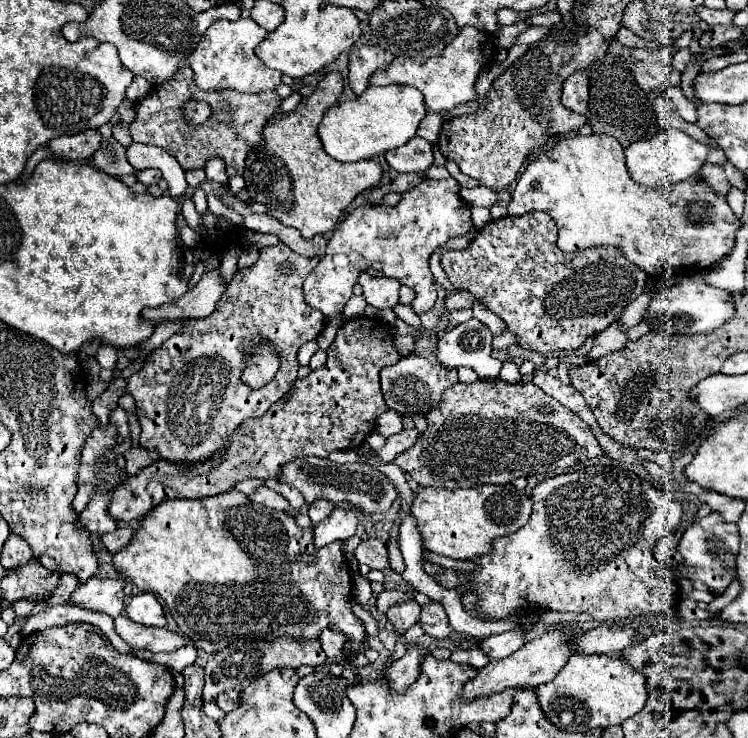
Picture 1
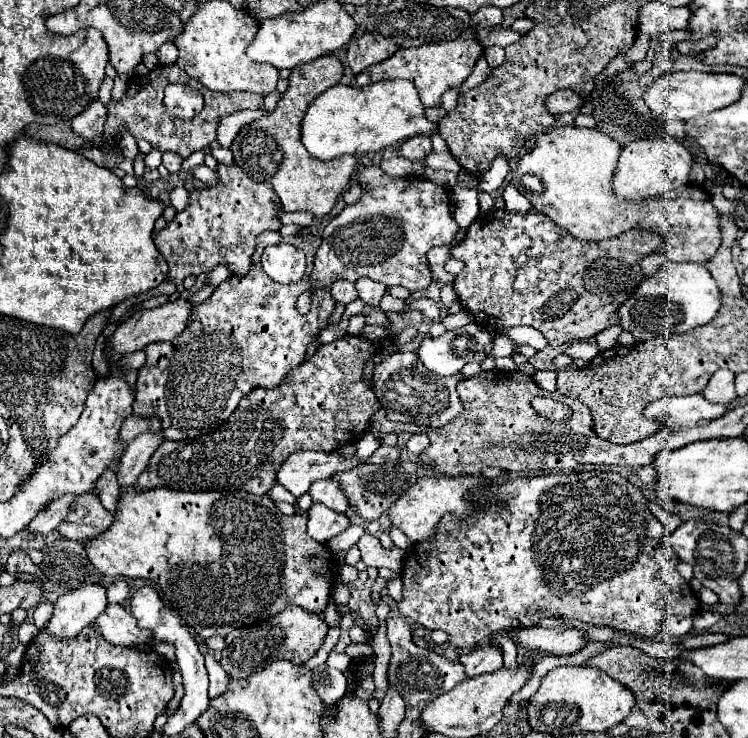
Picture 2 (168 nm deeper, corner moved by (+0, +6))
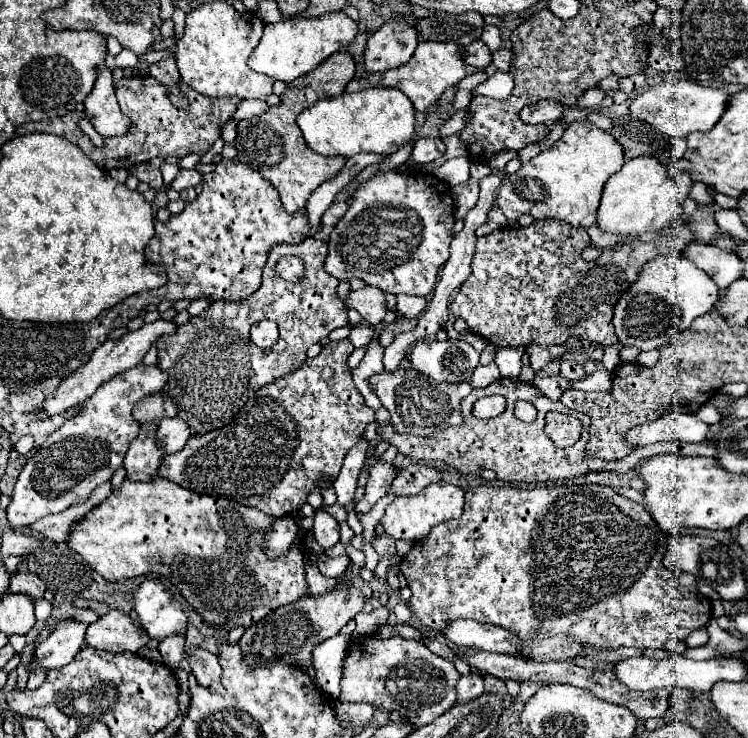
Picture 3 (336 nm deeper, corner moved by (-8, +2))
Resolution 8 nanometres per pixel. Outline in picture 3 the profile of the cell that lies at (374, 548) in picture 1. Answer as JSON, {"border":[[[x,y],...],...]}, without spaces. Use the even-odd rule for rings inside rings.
{"border":[[[385,495],[367,515],[361,515],[359,519],[361,519],[361,525],[363,525],[363,539],[367,541],[367,543],[371,543],[373,541],[373,531],[375,531],[375,525],[381,521],[381,517],[383,517],[383,513],[385,513],[385,507],[391,503],[395,499],[395,495]]]}

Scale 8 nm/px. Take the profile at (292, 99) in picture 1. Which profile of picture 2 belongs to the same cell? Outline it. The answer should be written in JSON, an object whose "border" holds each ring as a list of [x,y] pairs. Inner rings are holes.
{"border":[[[245,109],[245,111],[237,111],[233,115],[227,115],[219,121],[219,129],[217,129],[217,141],[221,147],[229,147],[235,139],[235,135],[239,133],[239,129],[243,125],[247,125],[249,121],[255,121],[255,117],[265,115],[265,111],[261,109]]]}

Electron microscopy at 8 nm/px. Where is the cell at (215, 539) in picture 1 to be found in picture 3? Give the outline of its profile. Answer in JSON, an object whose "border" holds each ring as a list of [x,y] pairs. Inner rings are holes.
{"border":[[[161,477],[153,481],[125,479],[123,485],[109,495],[109,499],[95,507],[95,511],[91,511],[83,523],[71,531],[67,543],[107,581],[121,581],[139,575],[165,577],[179,589],[183,599],[195,609],[203,623],[231,631],[233,627],[247,629],[265,615],[273,613],[279,605],[291,605],[297,599],[311,595],[305,579],[305,559],[309,555],[305,545],[307,531],[299,531],[293,541],[295,545],[291,545],[283,557],[271,559],[263,549],[263,541],[267,541],[273,521],[275,517],[259,509],[251,509],[233,499],[199,495]]]}

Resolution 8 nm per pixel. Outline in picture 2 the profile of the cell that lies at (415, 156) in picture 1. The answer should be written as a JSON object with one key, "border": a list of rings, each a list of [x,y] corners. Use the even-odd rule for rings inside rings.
{"border":[[[411,137],[399,149],[399,155],[405,157],[405,159],[411,159],[411,161],[425,159],[429,153],[431,153],[429,137]]]}

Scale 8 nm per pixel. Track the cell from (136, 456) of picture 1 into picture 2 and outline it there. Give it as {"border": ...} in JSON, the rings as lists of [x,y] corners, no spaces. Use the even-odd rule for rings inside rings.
{"border":[[[129,415],[123,425],[121,425],[121,441],[129,443],[133,437],[145,433],[145,431],[161,431],[161,421],[159,417],[139,417],[139,415]]]}

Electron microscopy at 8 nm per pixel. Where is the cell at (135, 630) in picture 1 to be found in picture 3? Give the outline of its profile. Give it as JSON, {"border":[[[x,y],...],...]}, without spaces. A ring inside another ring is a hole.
{"border":[[[113,607],[87,627],[85,643],[111,653],[137,653],[147,645],[147,633],[133,623],[129,613]]]}

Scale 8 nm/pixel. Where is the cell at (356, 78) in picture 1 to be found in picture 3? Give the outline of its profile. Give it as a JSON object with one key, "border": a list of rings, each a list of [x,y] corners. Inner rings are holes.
{"border":[[[393,19],[385,21],[367,41],[365,47],[365,69],[369,73],[387,71],[407,63],[417,49],[417,33],[407,21]]]}

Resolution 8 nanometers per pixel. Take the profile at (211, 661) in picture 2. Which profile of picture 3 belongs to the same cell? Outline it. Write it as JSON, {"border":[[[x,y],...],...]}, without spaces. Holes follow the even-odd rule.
{"border":[[[205,649],[191,651],[191,669],[193,669],[193,675],[197,677],[197,683],[203,687],[211,685],[213,681],[219,681],[223,673],[219,665],[219,657]]]}

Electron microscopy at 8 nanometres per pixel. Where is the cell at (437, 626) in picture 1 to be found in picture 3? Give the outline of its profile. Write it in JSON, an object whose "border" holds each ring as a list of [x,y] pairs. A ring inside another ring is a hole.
{"border":[[[545,483],[519,489],[519,487],[491,487],[491,485],[479,485],[469,487],[465,493],[465,507],[463,515],[459,519],[445,521],[431,529],[431,533],[413,545],[413,549],[405,555],[399,569],[407,579],[407,585],[413,593],[409,599],[409,609],[419,617],[419,621],[427,629],[443,629],[455,619],[473,619],[479,623],[493,623],[505,629],[511,629],[519,633],[519,639],[525,641],[525,649],[521,655],[531,657],[533,661],[571,661],[577,655],[583,655],[579,643],[591,643],[601,649],[613,649],[613,647],[653,647],[653,649],[665,649],[669,639],[683,641],[691,631],[705,627],[711,621],[711,601],[701,595],[695,587],[695,577],[691,573],[683,571],[671,571],[663,565],[667,549],[667,535],[659,529],[655,521],[651,521],[651,515],[645,511],[641,503],[635,503],[623,495],[619,495],[613,487],[607,485],[557,485],[557,483]]]}

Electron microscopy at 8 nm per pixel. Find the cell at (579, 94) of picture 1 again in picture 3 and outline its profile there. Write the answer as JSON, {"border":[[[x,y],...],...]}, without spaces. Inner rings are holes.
{"border":[[[539,101],[535,105],[527,105],[523,111],[521,111],[521,119],[525,123],[557,123],[561,117],[563,117],[563,111],[567,107],[559,101]]]}

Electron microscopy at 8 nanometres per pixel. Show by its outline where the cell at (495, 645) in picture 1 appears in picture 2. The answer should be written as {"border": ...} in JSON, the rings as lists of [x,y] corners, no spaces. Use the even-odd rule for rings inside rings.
{"border":[[[485,645],[483,649],[475,649],[467,655],[461,655],[459,661],[463,663],[467,677],[477,677],[483,673],[497,671],[503,665],[503,655],[497,647]]]}

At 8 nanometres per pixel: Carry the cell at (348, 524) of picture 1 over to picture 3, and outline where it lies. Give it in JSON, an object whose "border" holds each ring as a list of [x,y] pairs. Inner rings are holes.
{"border":[[[319,507],[315,511],[313,533],[315,533],[315,541],[323,549],[331,549],[339,541],[339,523],[331,513],[327,513],[323,507]]]}

